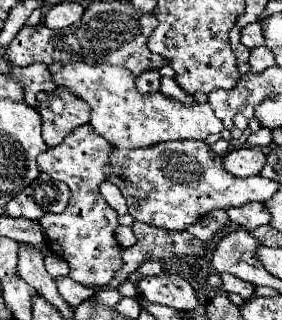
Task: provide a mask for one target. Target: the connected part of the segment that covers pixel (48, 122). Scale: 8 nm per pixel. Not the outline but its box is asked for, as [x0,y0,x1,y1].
[37,88,89,148]

